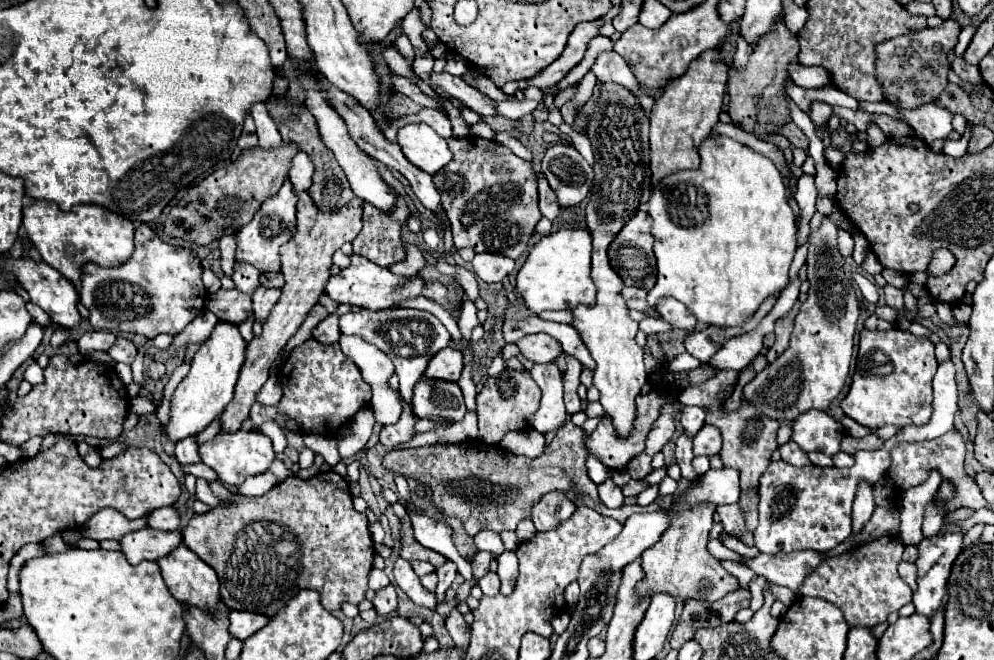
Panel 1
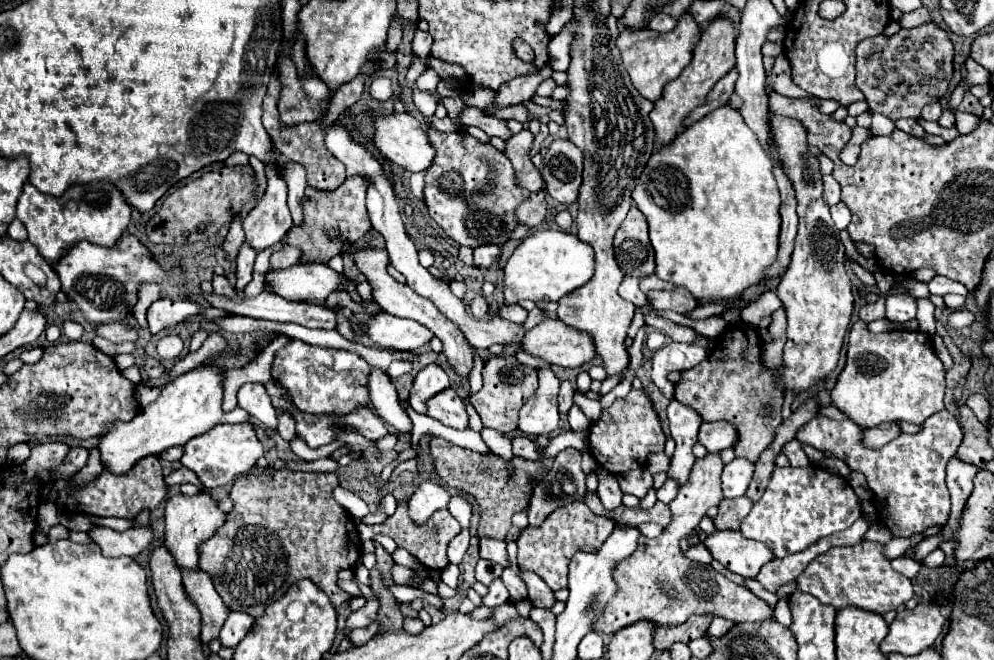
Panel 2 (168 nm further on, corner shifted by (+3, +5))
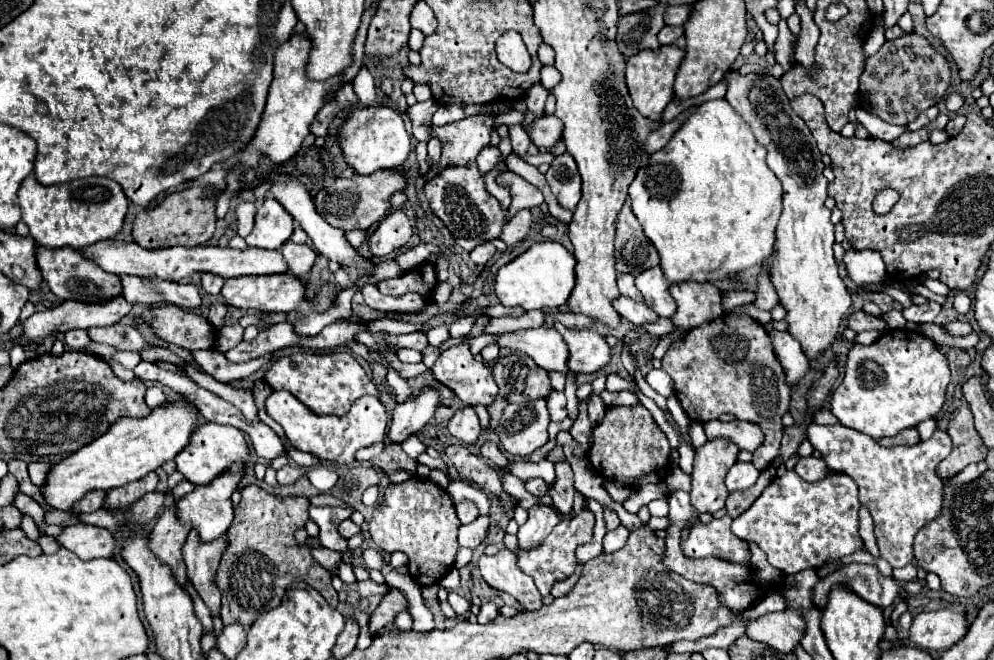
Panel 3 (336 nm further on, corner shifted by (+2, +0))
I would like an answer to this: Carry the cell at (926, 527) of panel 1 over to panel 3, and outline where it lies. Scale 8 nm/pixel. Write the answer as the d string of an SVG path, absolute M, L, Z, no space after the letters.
M842 424L834 426L808 426L808 440L822 454L828 468L848 474L860 490L860 502L868 506L874 518L874 534L878 540L880 556L890 562L892 568L906 566L912 562L912 540L916 532L940 516L944 482L936 474L936 466L952 450L952 438L946 430L936 428L930 440L914 446L892 446L884 448L874 438L850 430Z

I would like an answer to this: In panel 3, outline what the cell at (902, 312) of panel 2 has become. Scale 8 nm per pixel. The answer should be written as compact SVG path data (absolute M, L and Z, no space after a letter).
M928 302L928 304L922 304L922 306L910 306L906 310L902 310L904 318L908 322L916 322L916 324L924 324L924 322L934 322L934 318L938 316L940 312L940 304L938 302Z

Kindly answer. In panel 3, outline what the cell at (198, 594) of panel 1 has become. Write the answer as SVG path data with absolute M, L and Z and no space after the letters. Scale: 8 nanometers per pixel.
M234 466L228 472L224 472L224 476L218 476L216 480L212 480L212 484L208 484L204 488L194 488L194 492L176 500L176 510L178 510L176 514L178 514L180 524L188 524L192 530L196 530L202 542L210 542L210 540L216 540L218 536L222 536L232 524L234 512L232 512L230 496L236 490L242 476L244 476L244 470Z

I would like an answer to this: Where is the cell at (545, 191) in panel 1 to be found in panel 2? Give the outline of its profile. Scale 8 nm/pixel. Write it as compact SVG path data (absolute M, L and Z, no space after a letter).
M545 191L531 193L527 197L527 201L521 203L519 209L517 209L517 223L533 229L533 227L537 227L545 219L545 211L547 211Z

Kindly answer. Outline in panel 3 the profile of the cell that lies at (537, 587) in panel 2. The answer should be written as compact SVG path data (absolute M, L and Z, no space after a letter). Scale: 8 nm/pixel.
M500 550L494 556L482 556L478 560L478 570L492 588L512 594L526 610L538 610L542 606L542 594L538 592L534 578L516 566L514 552Z

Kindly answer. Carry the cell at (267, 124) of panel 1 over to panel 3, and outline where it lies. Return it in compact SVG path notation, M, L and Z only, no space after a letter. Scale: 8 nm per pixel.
M268 192L264 204L256 212L254 230L246 236L248 246L278 250L294 232L294 218L286 208Z

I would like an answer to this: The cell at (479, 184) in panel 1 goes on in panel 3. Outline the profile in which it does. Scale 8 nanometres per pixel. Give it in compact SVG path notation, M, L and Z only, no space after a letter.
M472 162L460 168L444 168L436 178L426 182L424 186L424 196L432 212L446 224L454 240L466 252L472 252L472 248L484 242L500 238L502 226L508 222L508 210L504 210L500 202L486 190L484 178L486 174L482 174L478 170L478 164Z

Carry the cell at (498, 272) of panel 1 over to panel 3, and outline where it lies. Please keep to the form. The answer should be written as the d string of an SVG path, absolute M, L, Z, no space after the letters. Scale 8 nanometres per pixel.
M486 242L486 244L476 246L476 248L470 252L470 258L472 258L472 262L474 262L474 264L484 266L484 264L488 264L488 262L492 260L494 252L496 252L496 248L494 248L490 242Z

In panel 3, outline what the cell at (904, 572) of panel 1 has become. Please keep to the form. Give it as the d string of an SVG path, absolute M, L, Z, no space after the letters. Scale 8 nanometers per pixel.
M906 564L904 568L896 568L896 570L892 572L892 578L900 580L900 582L916 580L916 566L914 566L914 564Z

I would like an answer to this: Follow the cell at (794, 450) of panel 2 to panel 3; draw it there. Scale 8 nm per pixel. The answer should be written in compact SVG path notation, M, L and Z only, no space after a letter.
M810 456L810 458L800 458L800 460L796 462L794 470L796 470L798 476L802 476L804 480L814 482L814 480L820 480L820 478L826 476L828 466L824 464L822 458L814 458L814 456Z

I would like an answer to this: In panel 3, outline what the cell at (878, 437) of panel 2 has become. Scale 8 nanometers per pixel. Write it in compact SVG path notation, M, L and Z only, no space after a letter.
M906 428L904 432L898 432L892 438L882 438L880 444L882 446L898 446L898 444L916 444L920 442L920 436L916 432L916 428Z

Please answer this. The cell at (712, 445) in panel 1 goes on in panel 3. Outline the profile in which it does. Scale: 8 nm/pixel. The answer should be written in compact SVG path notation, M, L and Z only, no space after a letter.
M710 420L710 422L704 422L704 432L706 432L708 440L728 438L740 450L748 450L748 452L754 452L762 444L762 440L764 440L762 430L756 424L740 422L740 420L732 420L732 422Z

